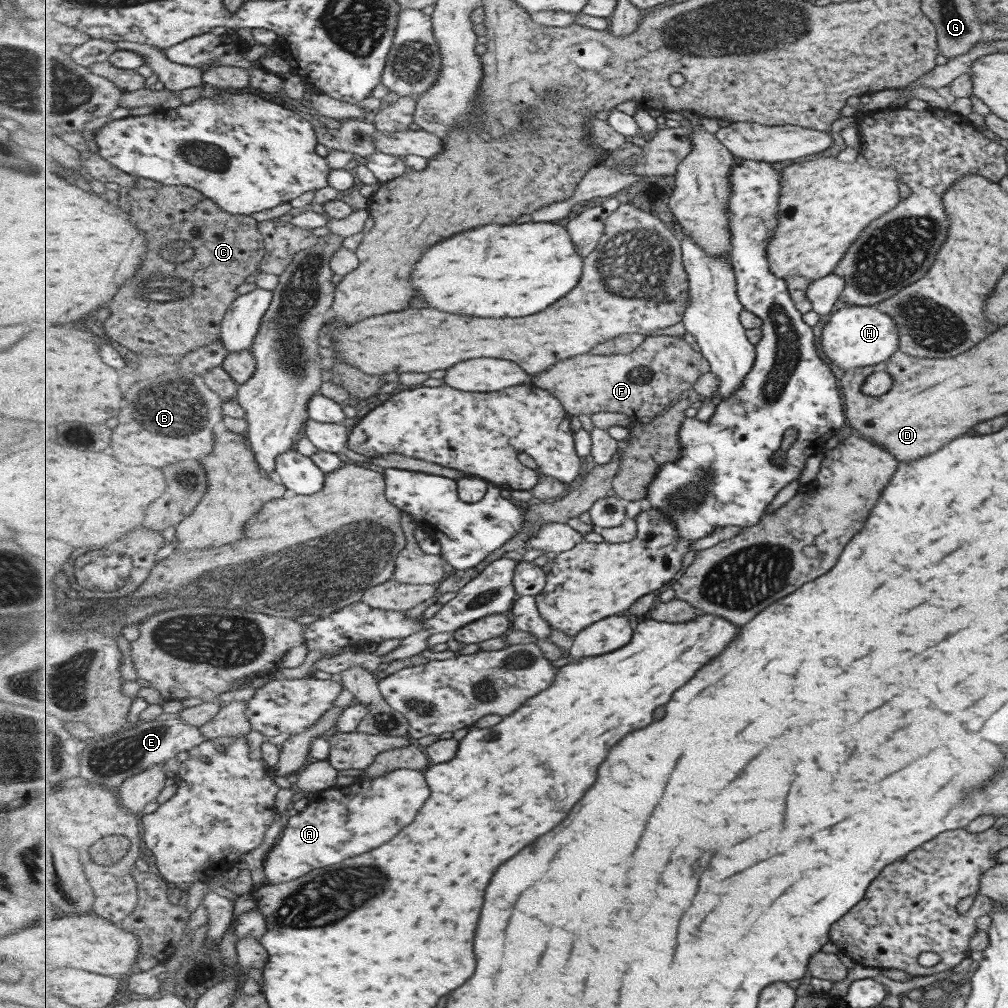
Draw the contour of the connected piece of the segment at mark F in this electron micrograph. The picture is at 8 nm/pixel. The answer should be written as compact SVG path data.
M649 336L636 349L626 354L593 355L585 353L573 356L567 360L561 360L553 367L541 374L535 374L532 384L537 385L562 401L563 407L572 415L586 414L590 416L593 412L622 412L636 420L643 416L656 417L667 411L669 404L681 396L683 392L694 388L694 384L711 372L710 361L706 356L691 348L687 340L677 336Z

